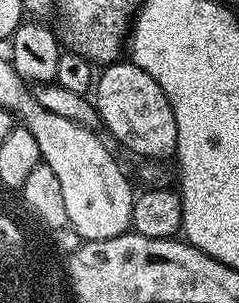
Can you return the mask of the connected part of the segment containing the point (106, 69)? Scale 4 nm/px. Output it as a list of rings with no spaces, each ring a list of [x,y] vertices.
[[[130,61],[108,63],[98,72],[93,88],[93,102],[99,113],[100,124],[124,147],[135,155],[140,155],[143,161],[167,161],[175,154],[177,145],[177,121],[173,117],[173,109],[157,81],[145,73],[137,64]]]

